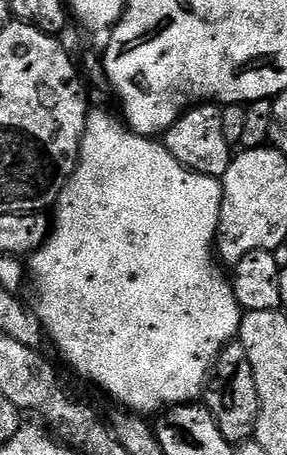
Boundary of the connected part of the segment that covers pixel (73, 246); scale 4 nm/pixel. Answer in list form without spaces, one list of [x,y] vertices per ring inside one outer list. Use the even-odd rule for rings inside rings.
[[[92,91],[88,95],[88,110],[87,119],[89,127],[85,130],[85,134],[81,138],[81,150],[79,151],[79,165],[75,167],[75,172],[69,178],[69,182],[65,186],[65,190],[60,194],[59,199],[53,205],[53,223],[50,232],[47,233],[47,240],[43,243],[43,247],[36,250],[29,260],[29,276],[35,279],[35,288],[39,291],[39,308],[37,307],[37,315],[39,321],[43,323],[43,331],[46,339],[55,343],[55,348],[59,351],[59,356],[80,376],[83,380],[88,380],[91,384],[96,384],[103,392],[108,392],[113,399],[116,400],[116,405],[122,406],[124,409],[137,412],[140,414],[148,414],[147,412],[155,412],[159,414],[168,406],[177,404],[190,404],[198,401],[204,395],[205,385],[208,376],[211,374],[211,368],[215,365],[215,360],[219,356],[219,352],[226,345],[232,343],[238,337],[239,327],[243,321],[243,309],[239,307],[237,298],[235,297],[235,289],[232,281],[223,277],[224,269],[217,263],[217,253],[215,250],[215,235],[219,229],[219,215],[221,214],[221,202],[223,201],[223,186],[222,183],[214,176],[206,176],[205,174],[197,174],[188,170],[184,164],[177,162],[177,158],[173,158],[173,154],[169,154],[169,150],[158,139],[150,136],[139,136],[136,132],[131,131],[126,123],[118,115],[111,116],[105,104],[105,96],[101,92]]]

